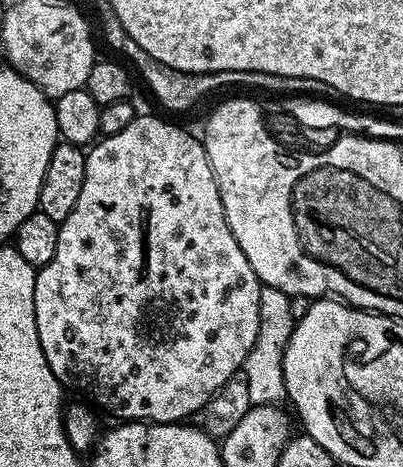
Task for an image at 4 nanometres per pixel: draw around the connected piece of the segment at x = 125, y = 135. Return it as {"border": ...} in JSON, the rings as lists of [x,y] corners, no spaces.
{"border":[[[138,115],[118,135],[97,140],[86,153],[86,179],[82,183],[82,195],[74,203],[74,211],[59,222],[58,251],[54,259],[38,270],[34,283],[34,315],[38,323],[38,343],[42,343],[42,355],[50,363],[50,371],[60,380],[65,390],[81,393],[93,406],[101,405],[108,413],[120,417],[121,422],[146,421],[149,423],[184,423],[208,402],[210,395],[230,379],[230,375],[241,372],[254,339],[258,339],[260,316],[258,303],[262,282],[256,278],[250,259],[238,247],[238,239],[226,223],[222,199],[210,159],[199,136],[179,129],[172,121],[160,117]]]}

